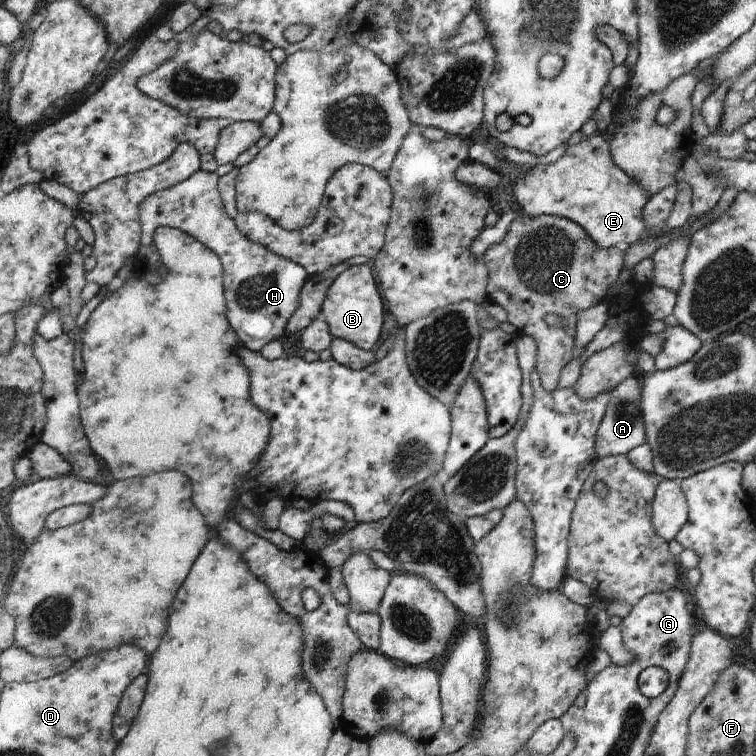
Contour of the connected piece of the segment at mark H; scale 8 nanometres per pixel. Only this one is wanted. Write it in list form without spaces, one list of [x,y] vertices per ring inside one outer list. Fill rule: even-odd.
[[[199,169],[187,180],[149,195],[140,204],[137,214],[141,238],[138,253],[132,258],[135,274],[150,285],[158,285],[167,278],[153,242],[158,228],[169,227],[191,235],[220,258],[226,315],[234,333],[242,330],[250,338],[258,340],[258,344],[266,345],[286,334],[286,324],[299,306],[298,296],[308,275],[302,266],[251,242],[238,231],[235,221],[225,212],[217,190],[218,180],[215,173]]]

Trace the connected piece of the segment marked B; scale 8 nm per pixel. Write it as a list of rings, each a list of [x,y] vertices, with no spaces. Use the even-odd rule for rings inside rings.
[[[368,264],[353,265],[334,280],[321,305],[321,319],[326,322],[333,340],[350,342],[364,351],[372,351],[372,348],[378,344],[384,324],[385,308],[377,283]]]

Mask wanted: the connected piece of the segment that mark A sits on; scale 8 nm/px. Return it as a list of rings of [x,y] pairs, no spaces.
[[[633,374],[623,382],[620,382],[611,392],[606,415],[602,418],[595,439],[595,450],[599,459],[613,455],[626,455],[634,448],[646,443],[643,419],[639,410],[641,391],[637,380],[638,375]]]

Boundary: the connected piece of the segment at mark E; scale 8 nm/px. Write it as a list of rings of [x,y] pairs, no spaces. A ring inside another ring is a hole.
[[[602,133],[569,146],[566,154],[552,165],[536,165],[514,181],[513,186],[516,200],[527,216],[557,215],[572,220],[602,249],[618,248],[618,244],[628,247],[649,238],[643,220],[649,194],[614,164],[609,141]]]

